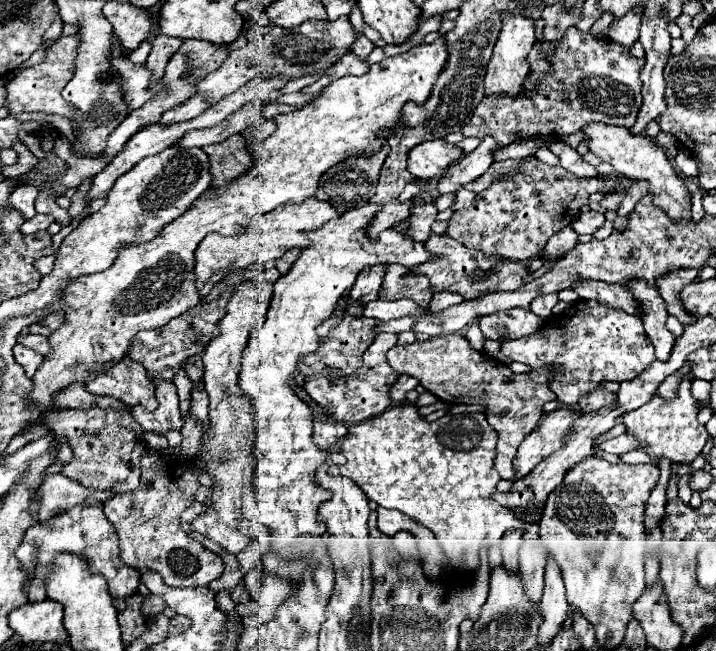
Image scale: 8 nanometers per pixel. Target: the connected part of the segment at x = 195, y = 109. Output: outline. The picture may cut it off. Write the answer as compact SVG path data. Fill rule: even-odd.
M194 94L192 98L188 98L184 104L164 112L162 116L162 124L176 124L176 122L184 122L184 120L192 120L196 116L200 116L200 112L204 112L206 108L210 108L210 102L206 96L202 94Z

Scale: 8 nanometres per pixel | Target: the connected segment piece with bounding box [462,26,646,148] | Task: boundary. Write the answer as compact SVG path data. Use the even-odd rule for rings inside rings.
M574 26L568 28L564 36L554 44L544 40L542 54L546 54L550 70L536 82L534 90L522 90L516 96L486 96L474 110L470 124L462 128L464 136L476 136L480 140L492 136L496 144L504 148L518 138L562 138L592 122L632 128L642 104L640 70L644 68L646 58L634 58L630 48L608 38L596 38L590 32L580 32Z

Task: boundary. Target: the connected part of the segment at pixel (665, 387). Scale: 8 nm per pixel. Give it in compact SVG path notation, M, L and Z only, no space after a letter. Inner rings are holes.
M686 364L684 368L680 368L680 372L668 376L668 378L664 380L664 384L660 384L660 390L656 390L656 394L662 394L662 396L674 396L674 394L676 394L676 384L680 384L680 376L684 376L684 372L690 374L688 364Z

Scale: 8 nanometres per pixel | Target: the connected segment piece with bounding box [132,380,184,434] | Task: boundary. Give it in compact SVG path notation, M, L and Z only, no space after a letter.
M158 380L156 382L156 398L160 404L154 412L144 410L142 406L134 406L132 418L142 426L144 432L166 434L168 430L180 430L184 422L182 422L182 416L178 410L176 386Z

